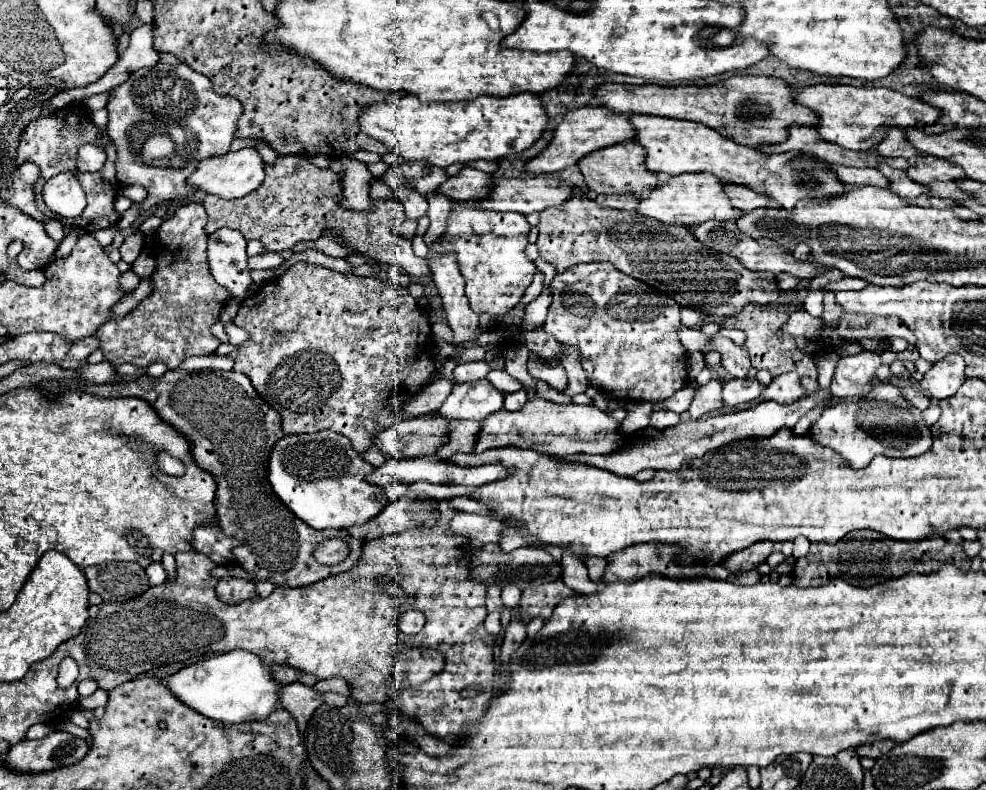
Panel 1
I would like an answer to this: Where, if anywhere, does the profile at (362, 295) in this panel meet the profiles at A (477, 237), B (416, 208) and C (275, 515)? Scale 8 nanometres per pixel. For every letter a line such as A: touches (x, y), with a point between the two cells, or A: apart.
A: apart
B: apart
C: touches (262, 398)

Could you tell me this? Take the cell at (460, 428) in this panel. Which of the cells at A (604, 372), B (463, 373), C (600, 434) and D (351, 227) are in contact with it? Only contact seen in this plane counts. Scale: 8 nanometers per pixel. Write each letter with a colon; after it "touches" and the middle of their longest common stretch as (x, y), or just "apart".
A: apart
B: apart
C: touches (478, 436)
D: apart

